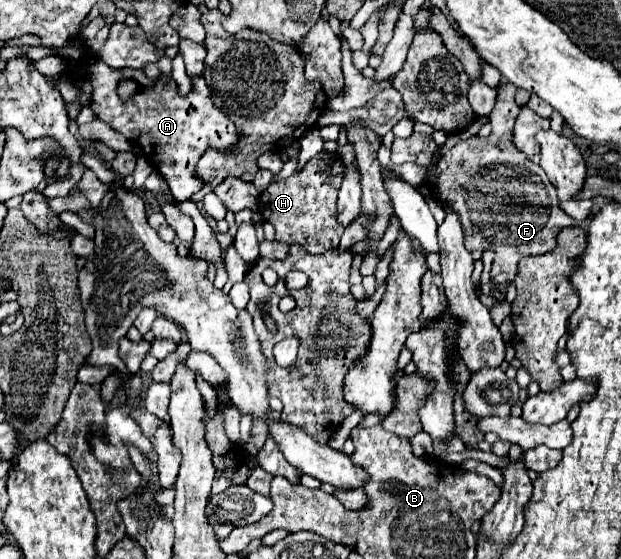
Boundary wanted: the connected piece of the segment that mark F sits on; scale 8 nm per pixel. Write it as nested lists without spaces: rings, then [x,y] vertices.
[[[501,84],[497,90],[497,104],[489,114],[493,124],[493,132],[489,138],[481,138],[481,144],[457,142],[453,148],[443,152],[441,160],[427,170],[427,186],[431,194],[441,202],[445,212],[457,212],[461,218],[461,226],[465,232],[465,248],[469,252],[475,250],[491,250],[495,252],[491,282],[505,284],[513,282],[519,272],[519,260],[523,256],[541,256],[551,252],[557,246],[557,234],[563,228],[575,228],[577,222],[569,218],[561,208],[555,194],[555,186],[549,182],[543,168],[533,164],[523,152],[513,144],[513,124],[519,116],[519,106],[515,106],[515,86]]]

